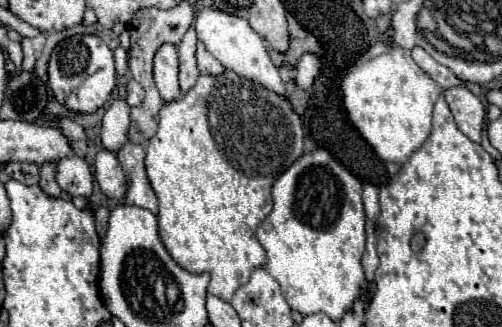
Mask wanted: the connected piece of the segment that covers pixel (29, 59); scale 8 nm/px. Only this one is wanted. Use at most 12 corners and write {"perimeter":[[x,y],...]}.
{"perimeter":[[21,40],[23,46],[23,70],[31,72],[35,64],[31,40]]}

